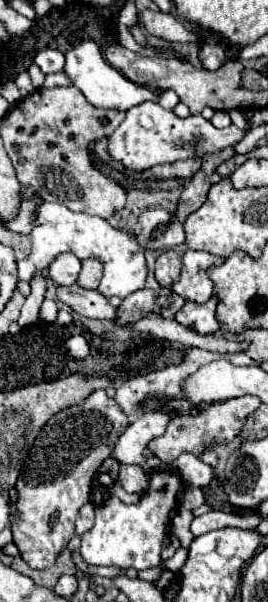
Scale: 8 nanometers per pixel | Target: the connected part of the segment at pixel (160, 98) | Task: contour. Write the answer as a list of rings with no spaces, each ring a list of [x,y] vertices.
[[[87,39],[83,43],[79,43],[77,47],[65,51],[65,67],[63,71],[71,77],[73,85],[77,89],[81,89],[81,93],[87,97],[89,103],[93,103],[95,107],[105,107],[105,109],[119,109],[119,111],[127,111],[129,107],[135,107],[143,101],[155,101],[165,109],[173,109],[179,103],[179,97],[175,91],[161,91],[159,95],[155,95],[153,91],[149,91],[147,87],[135,85],[129,79],[125,79],[117,69],[113,69],[101,55],[99,45],[93,39]]]

